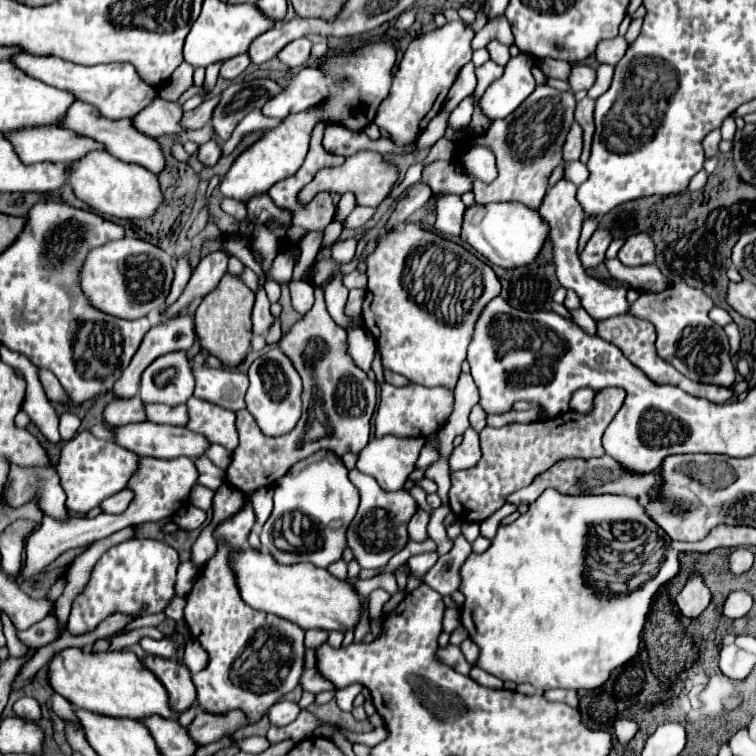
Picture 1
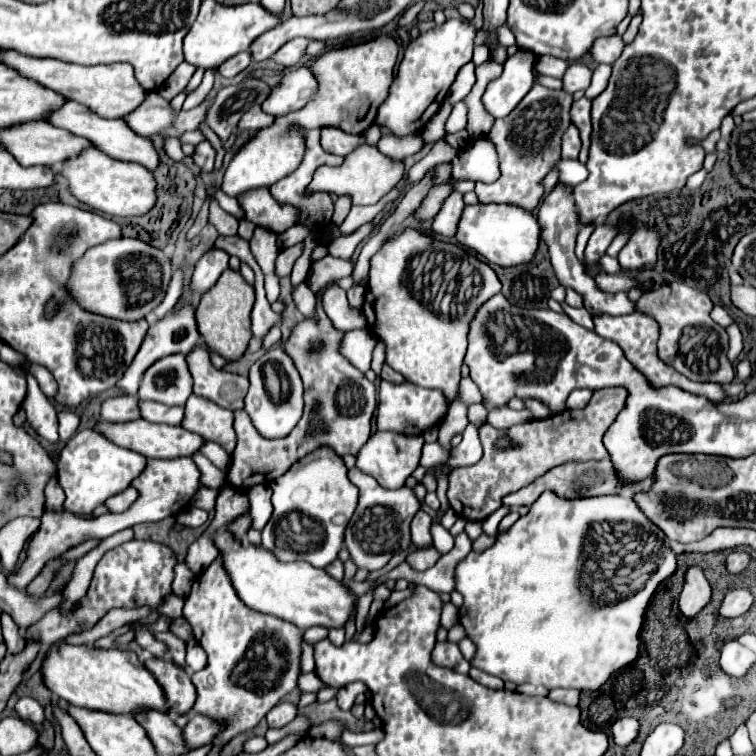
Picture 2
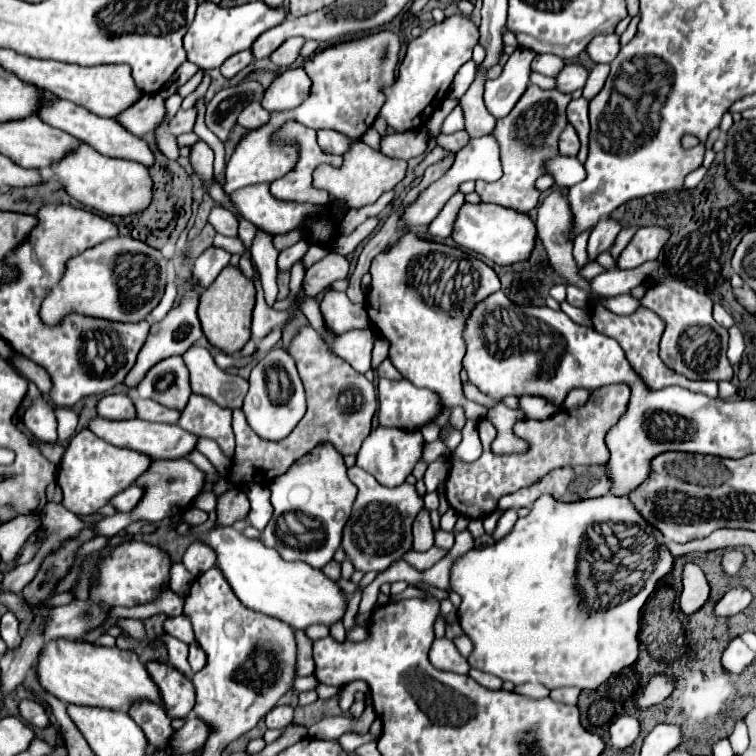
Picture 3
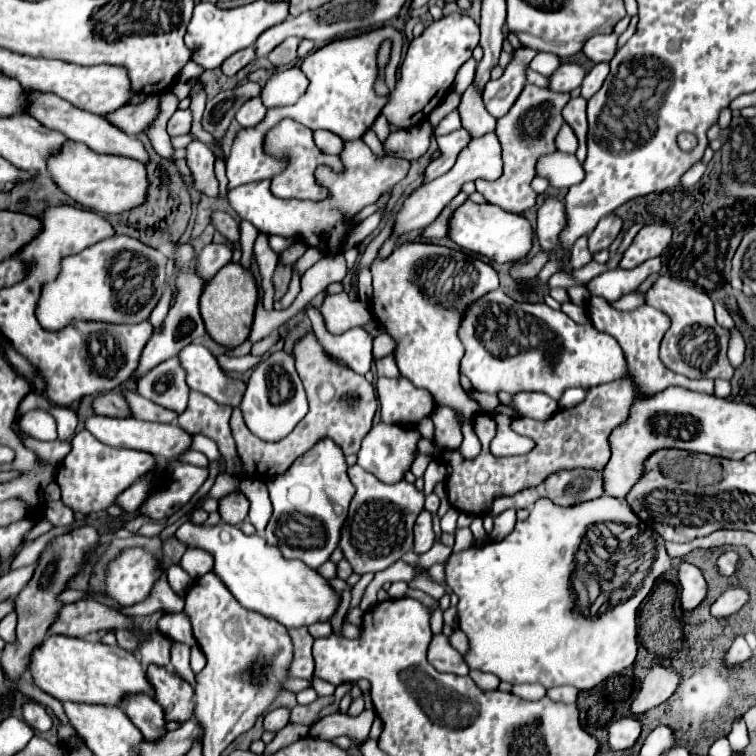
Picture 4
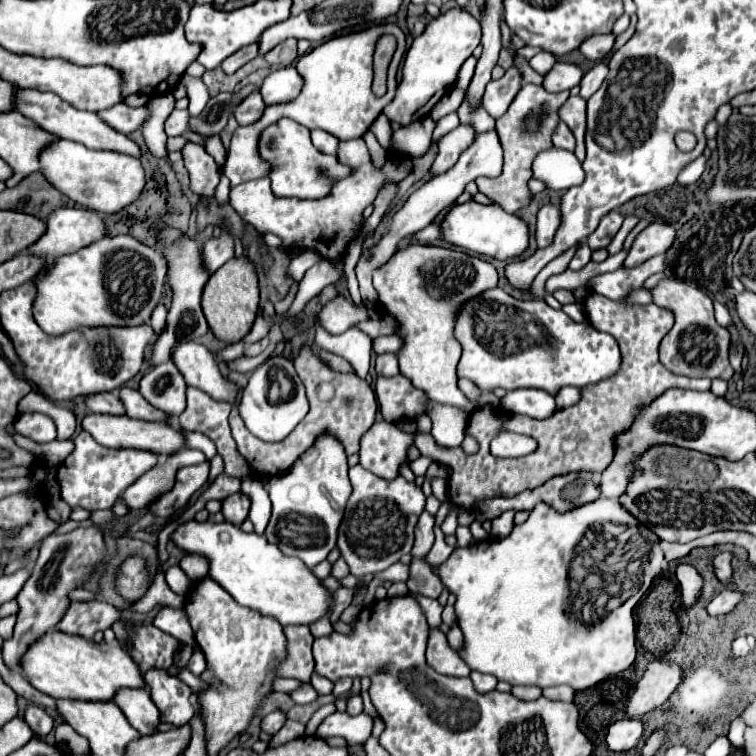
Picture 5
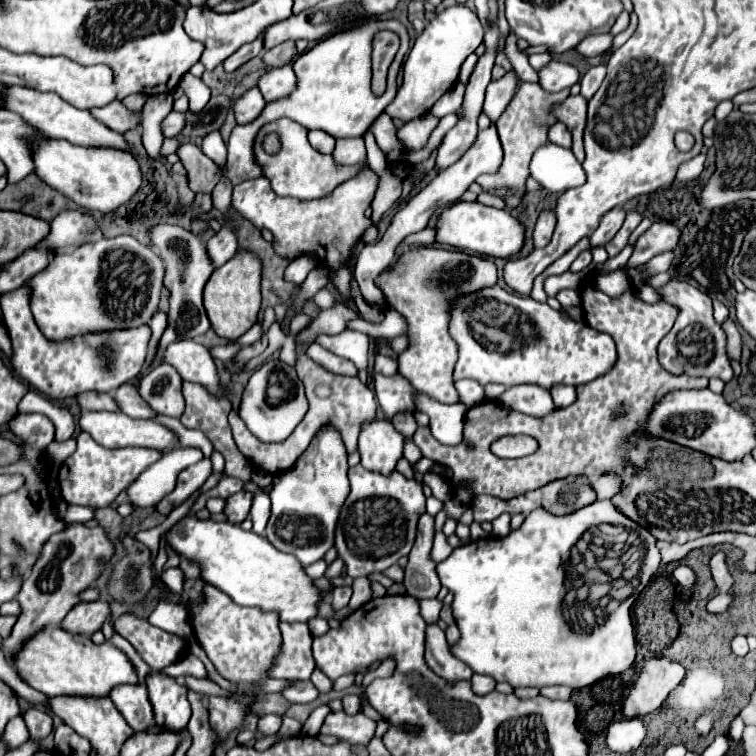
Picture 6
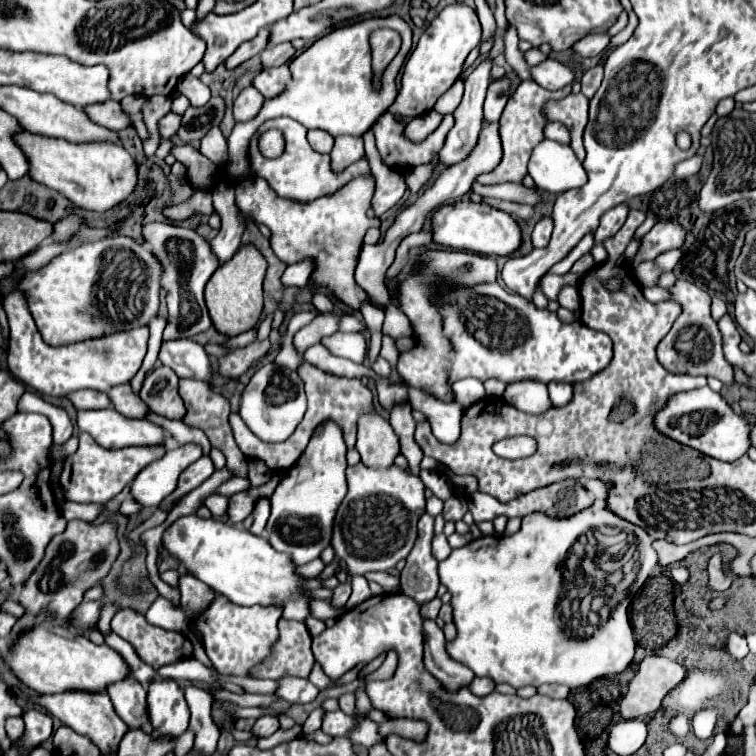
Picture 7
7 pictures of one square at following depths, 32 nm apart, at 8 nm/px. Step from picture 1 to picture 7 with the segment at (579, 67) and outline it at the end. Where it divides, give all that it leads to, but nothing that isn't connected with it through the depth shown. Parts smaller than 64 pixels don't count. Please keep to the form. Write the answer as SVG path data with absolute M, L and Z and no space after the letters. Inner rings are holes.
M546 58L544 62L530 66L530 78L548 90L558 90L574 82L574 70L552 58Z

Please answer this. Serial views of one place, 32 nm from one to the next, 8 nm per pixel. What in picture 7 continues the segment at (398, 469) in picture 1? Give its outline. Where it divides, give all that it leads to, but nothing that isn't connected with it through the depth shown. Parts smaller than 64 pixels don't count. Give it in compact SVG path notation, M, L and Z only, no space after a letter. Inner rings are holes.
M376 408L366 412L358 420L358 438L356 450L366 466L390 466L394 464L396 454L400 452L400 442L390 422L382 418Z

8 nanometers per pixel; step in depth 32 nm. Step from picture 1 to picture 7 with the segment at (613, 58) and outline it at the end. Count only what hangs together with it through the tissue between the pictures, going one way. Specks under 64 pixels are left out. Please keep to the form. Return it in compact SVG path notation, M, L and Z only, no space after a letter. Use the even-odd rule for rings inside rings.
M588 34L580 38L576 44L572 44L572 50L582 58L592 58L600 54L608 46L608 42L610 42L608 34Z

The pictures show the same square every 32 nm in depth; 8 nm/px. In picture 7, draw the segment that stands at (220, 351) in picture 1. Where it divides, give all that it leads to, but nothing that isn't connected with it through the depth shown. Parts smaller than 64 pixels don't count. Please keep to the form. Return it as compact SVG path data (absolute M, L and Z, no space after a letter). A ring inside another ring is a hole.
M252 244L242 246L232 260L226 260L210 278L206 284L206 306L212 318L212 324L216 326L218 332L226 336L236 336L244 330L252 330L260 314L264 310L264 294L262 294L262 284L266 276L268 262L260 254L260 250Z

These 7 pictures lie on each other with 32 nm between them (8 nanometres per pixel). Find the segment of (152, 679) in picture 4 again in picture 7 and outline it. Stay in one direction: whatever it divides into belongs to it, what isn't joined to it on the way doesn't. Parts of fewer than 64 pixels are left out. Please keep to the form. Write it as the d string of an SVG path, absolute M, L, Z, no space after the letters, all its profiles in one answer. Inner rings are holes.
M174 680L152 682L148 688L148 716L152 716L152 734L156 738L178 738L186 732L190 710L182 688Z

